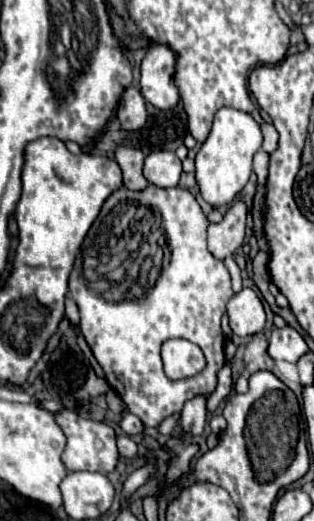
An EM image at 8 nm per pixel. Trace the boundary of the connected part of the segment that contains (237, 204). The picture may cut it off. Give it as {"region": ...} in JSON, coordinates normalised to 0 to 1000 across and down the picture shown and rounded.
{"region":[[[755,376],[723,399],[710,422],[691,430],[666,430],[666,441],[659,441],[666,484],[691,499],[742,491],[748,480],[774,472],[780,441],[787,441],[780,418],[787,418],[787,392],[768,376]]]}

